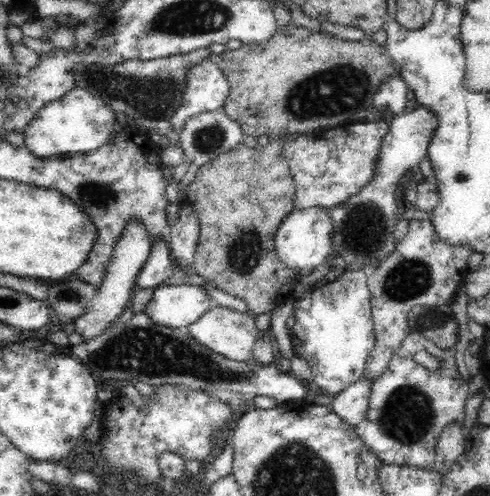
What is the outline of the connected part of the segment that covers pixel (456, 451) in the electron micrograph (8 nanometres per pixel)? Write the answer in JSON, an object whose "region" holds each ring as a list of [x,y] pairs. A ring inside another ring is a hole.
{"region":[[[451,422],[444,428],[439,436],[434,468],[442,475],[448,474],[453,464],[462,454],[467,432],[462,429],[460,423]]]}

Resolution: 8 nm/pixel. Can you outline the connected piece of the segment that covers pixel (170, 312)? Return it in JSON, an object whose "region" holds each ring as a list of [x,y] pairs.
{"region":[[[162,284],[154,290],[144,312],[155,324],[186,329],[216,306],[217,302],[198,285]]]}

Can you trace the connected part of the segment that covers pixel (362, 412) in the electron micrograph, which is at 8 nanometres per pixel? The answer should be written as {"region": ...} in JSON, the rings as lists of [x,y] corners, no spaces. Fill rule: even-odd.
{"region":[[[360,377],[354,384],[334,396],[331,406],[334,412],[350,427],[356,427],[366,416],[369,408],[369,397],[374,380]]]}

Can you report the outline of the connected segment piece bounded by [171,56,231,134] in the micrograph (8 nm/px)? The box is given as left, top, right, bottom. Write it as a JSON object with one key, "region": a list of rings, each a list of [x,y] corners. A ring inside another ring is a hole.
{"region":[[[210,56],[186,74],[186,90],[181,105],[171,118],[174,132],[180,134],[192,116],[222,109],[231,91],[231,83]]]}

